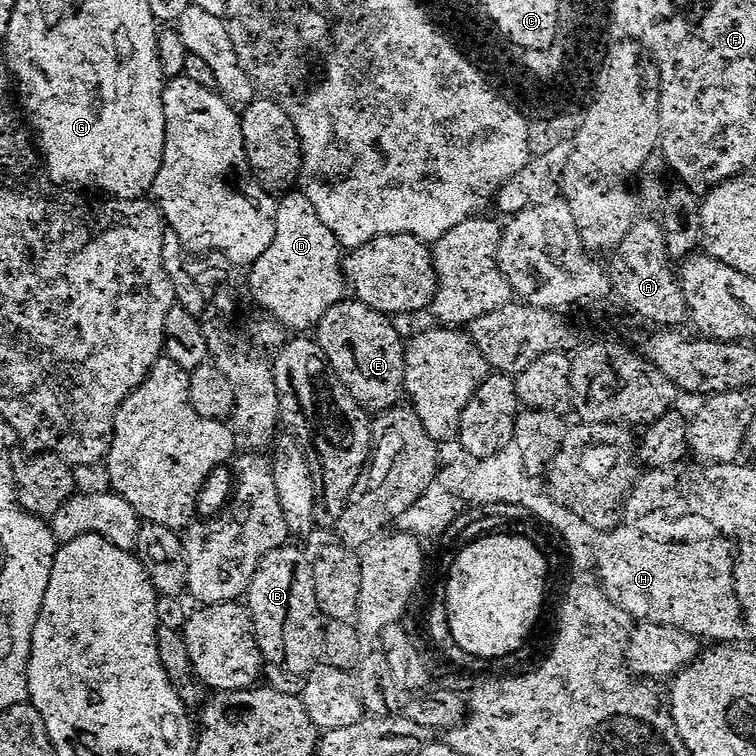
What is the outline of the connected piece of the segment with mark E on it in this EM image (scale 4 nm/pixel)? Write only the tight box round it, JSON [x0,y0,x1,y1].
[314,298,405,414]

